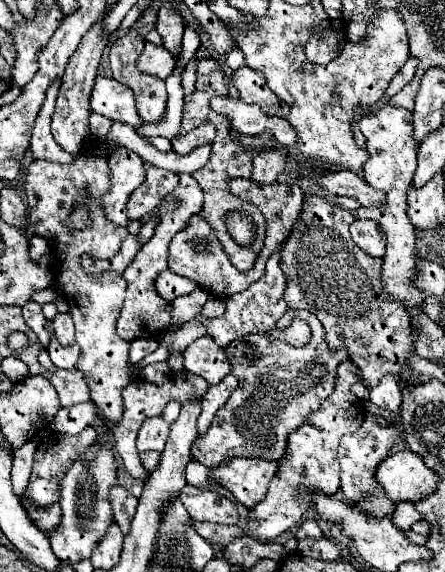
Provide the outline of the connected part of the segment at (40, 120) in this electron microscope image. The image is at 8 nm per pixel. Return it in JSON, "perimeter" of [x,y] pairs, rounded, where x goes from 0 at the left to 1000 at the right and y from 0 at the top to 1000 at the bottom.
{"perimeter":[[[133,145],[128,149],[115,149],[110,152],[110,163],[106,163],[106,173],[83,201],[83,212],[79,212],[79,222],[74,222],[74,236],[70,236],[70,253],[65,253],[65,264],[70,264],[70,274],[74,278],[101,278],[101,281],[124,281],[124,285],[155,285],[164,281],[169,271],[160,267],[146,267],[119,243],[115,236],[115,201],[119,201],[119,191],[124,191],[124,170],[128,170],[128,159],[133,159]]]}

